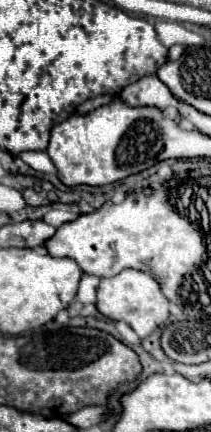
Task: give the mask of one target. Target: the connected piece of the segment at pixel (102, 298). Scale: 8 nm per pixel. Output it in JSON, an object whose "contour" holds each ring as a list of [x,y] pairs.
{"contour":[[[123,270],[117,276],[101,278],[101,284],[97,288],[95,306],[105,318],[109,318],[113,322],[117,322],[117,320],[127,322],[137,332],[139,338],[145,338],[155,328],[163,326],[169,316],[169,300],[161,292],[155,278],[141,270]]]}

